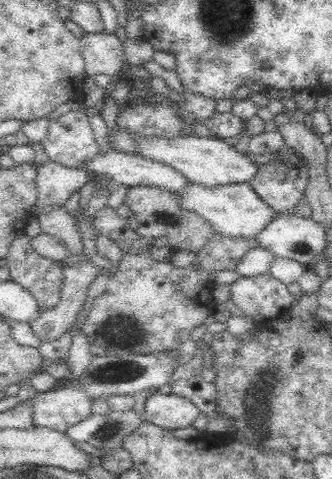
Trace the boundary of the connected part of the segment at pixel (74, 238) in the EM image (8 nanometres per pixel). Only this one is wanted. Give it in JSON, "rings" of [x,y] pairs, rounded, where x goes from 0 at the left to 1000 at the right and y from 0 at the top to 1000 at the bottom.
{"rings":[[[163,432],[142,445],[120,445],[114,466],[127,489],[145,489],[202,511],[208,534],[247,534],[250,507],[229,472],[226,451],[187,432]]]}

